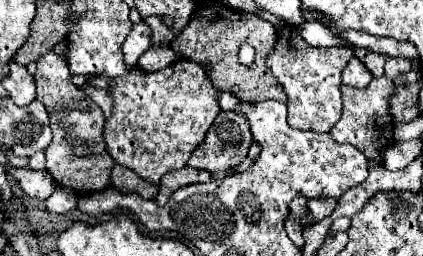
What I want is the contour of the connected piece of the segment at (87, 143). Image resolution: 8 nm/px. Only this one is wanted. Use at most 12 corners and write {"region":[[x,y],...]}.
{"region":[[52,51],[38,59],[48,173],[78,195],[108,187],[102,109]]}

